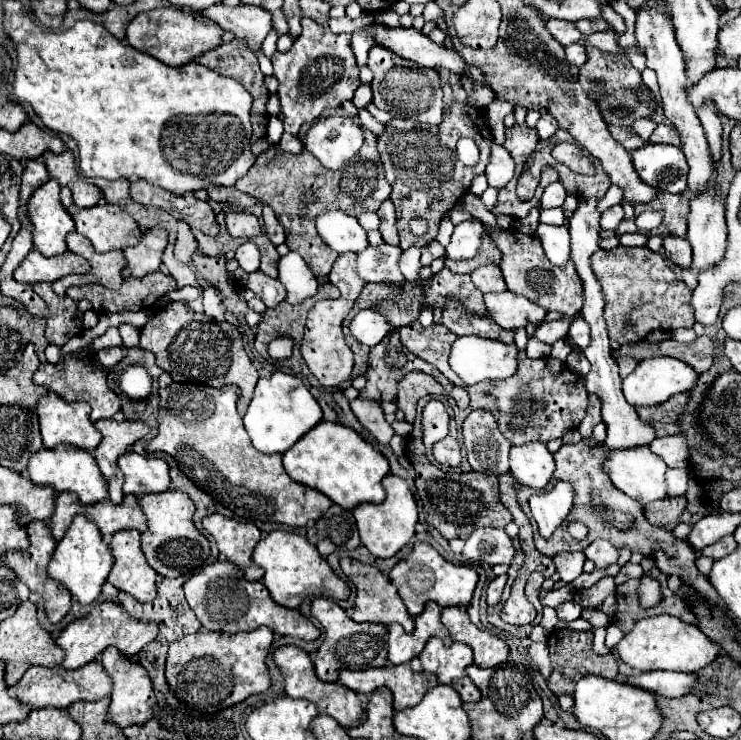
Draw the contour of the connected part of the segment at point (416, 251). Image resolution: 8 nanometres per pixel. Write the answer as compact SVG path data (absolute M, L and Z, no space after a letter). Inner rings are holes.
M412 245L410 249L402 251L402 275L408 281L418 281L418 271L420 271L420 255L426 245Z

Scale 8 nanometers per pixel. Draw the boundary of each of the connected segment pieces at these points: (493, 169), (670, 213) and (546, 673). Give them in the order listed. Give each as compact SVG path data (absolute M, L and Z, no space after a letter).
M492 143L492 155L490 155L490 163L486 167L488 185L498 187L498 189L504 187L512 179L514 167L516 165L514 165L514 159L510 157L510 153L504 147Z
M658 191L658 197L654 201L650 201L650 205L634 205L636 215L640 215L646 209L662 209L664 211L664 221L658 227L658 235L662 235L664 231L678 235L678 237L686 237L686 221L688 221L688 209L690 203L684 195L672 195L666 191Z
M546 641L532 643L528 651L530 651L532 661L538 665L538 669L540 669L540 673L542 673L542 677L544 677L544 679L550 679L552 665L550 665L550 653L548 653L548 645L546 645Z

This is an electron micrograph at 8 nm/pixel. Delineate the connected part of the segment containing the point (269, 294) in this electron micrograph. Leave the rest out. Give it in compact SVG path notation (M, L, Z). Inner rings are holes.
M254 271L248 275L248 289L254 291L264 301L266 307L276 307L286 297L286 290L282 283L260 271ZM276 295L280 295L280 297L276 297Z

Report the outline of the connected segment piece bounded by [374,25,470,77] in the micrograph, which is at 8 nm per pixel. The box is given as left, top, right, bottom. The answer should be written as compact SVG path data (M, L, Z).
M378 25L374 35L376 43L388 47L390 51L408 61L418 63L420 67L432 67L432 69L444 67L460 77L464 77L466 69L470 69L470 63L466 63L458 51L434 43L430 37L422 35L416 29L404 29L404 27L388 29L384 25Z

